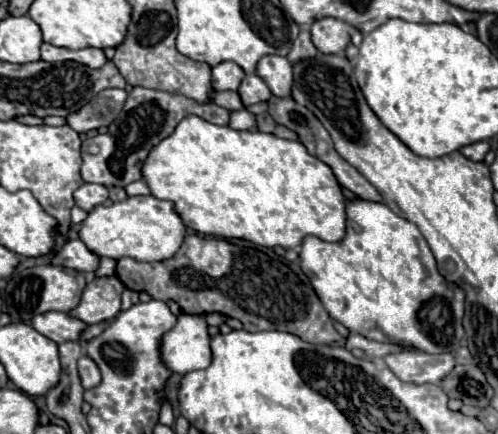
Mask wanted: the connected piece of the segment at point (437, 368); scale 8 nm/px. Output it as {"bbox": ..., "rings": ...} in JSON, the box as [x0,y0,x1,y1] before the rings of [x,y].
{"bbox":[385,352,453,384],"rings":[[[399,352],[385,356],[387,368],[403,382],[411,384],[439,384],[453,368],[453,354],[427,354],[427,352]]]}

